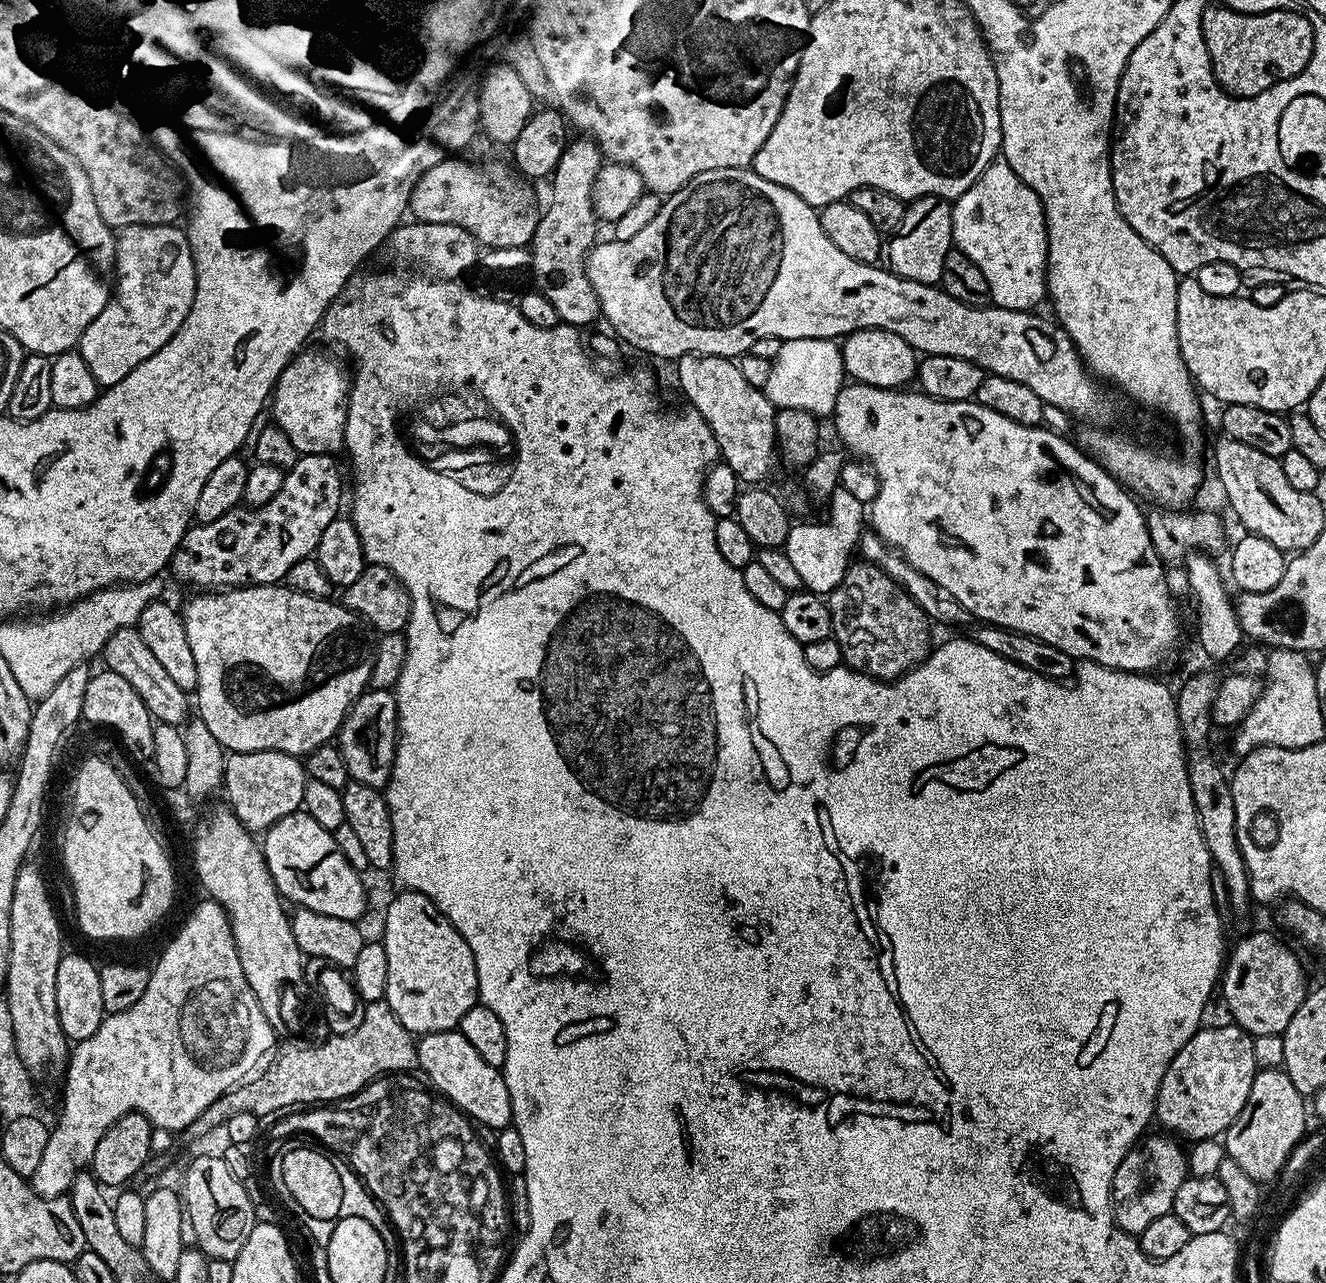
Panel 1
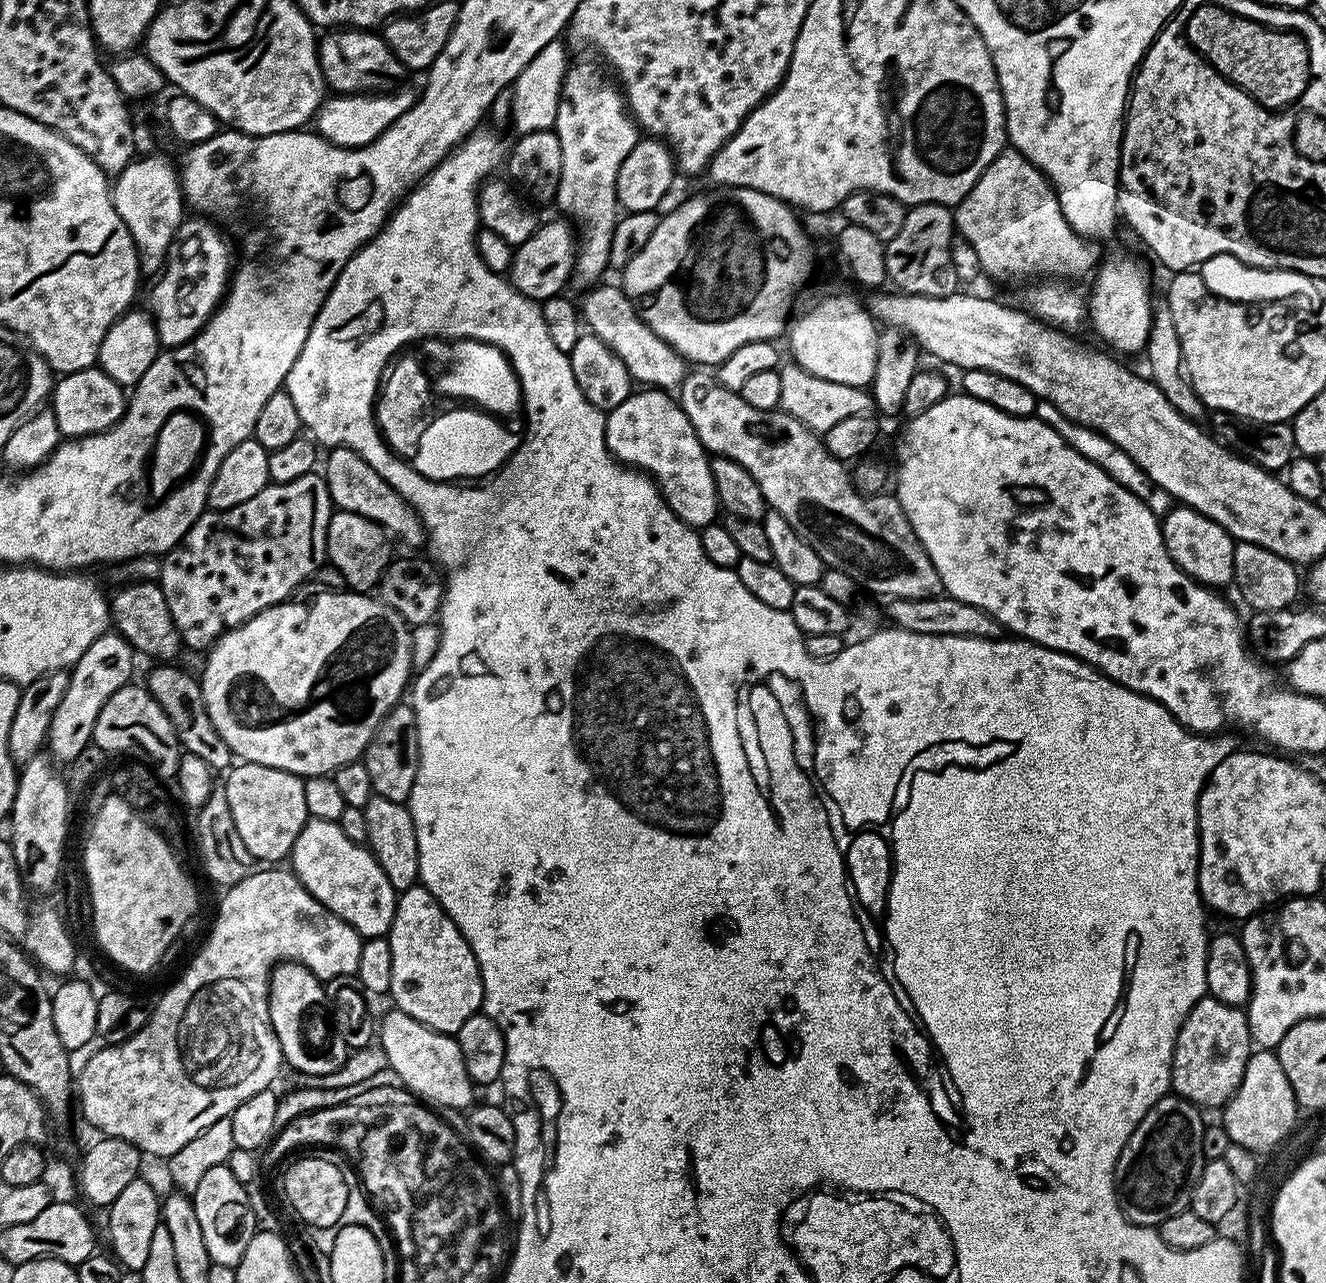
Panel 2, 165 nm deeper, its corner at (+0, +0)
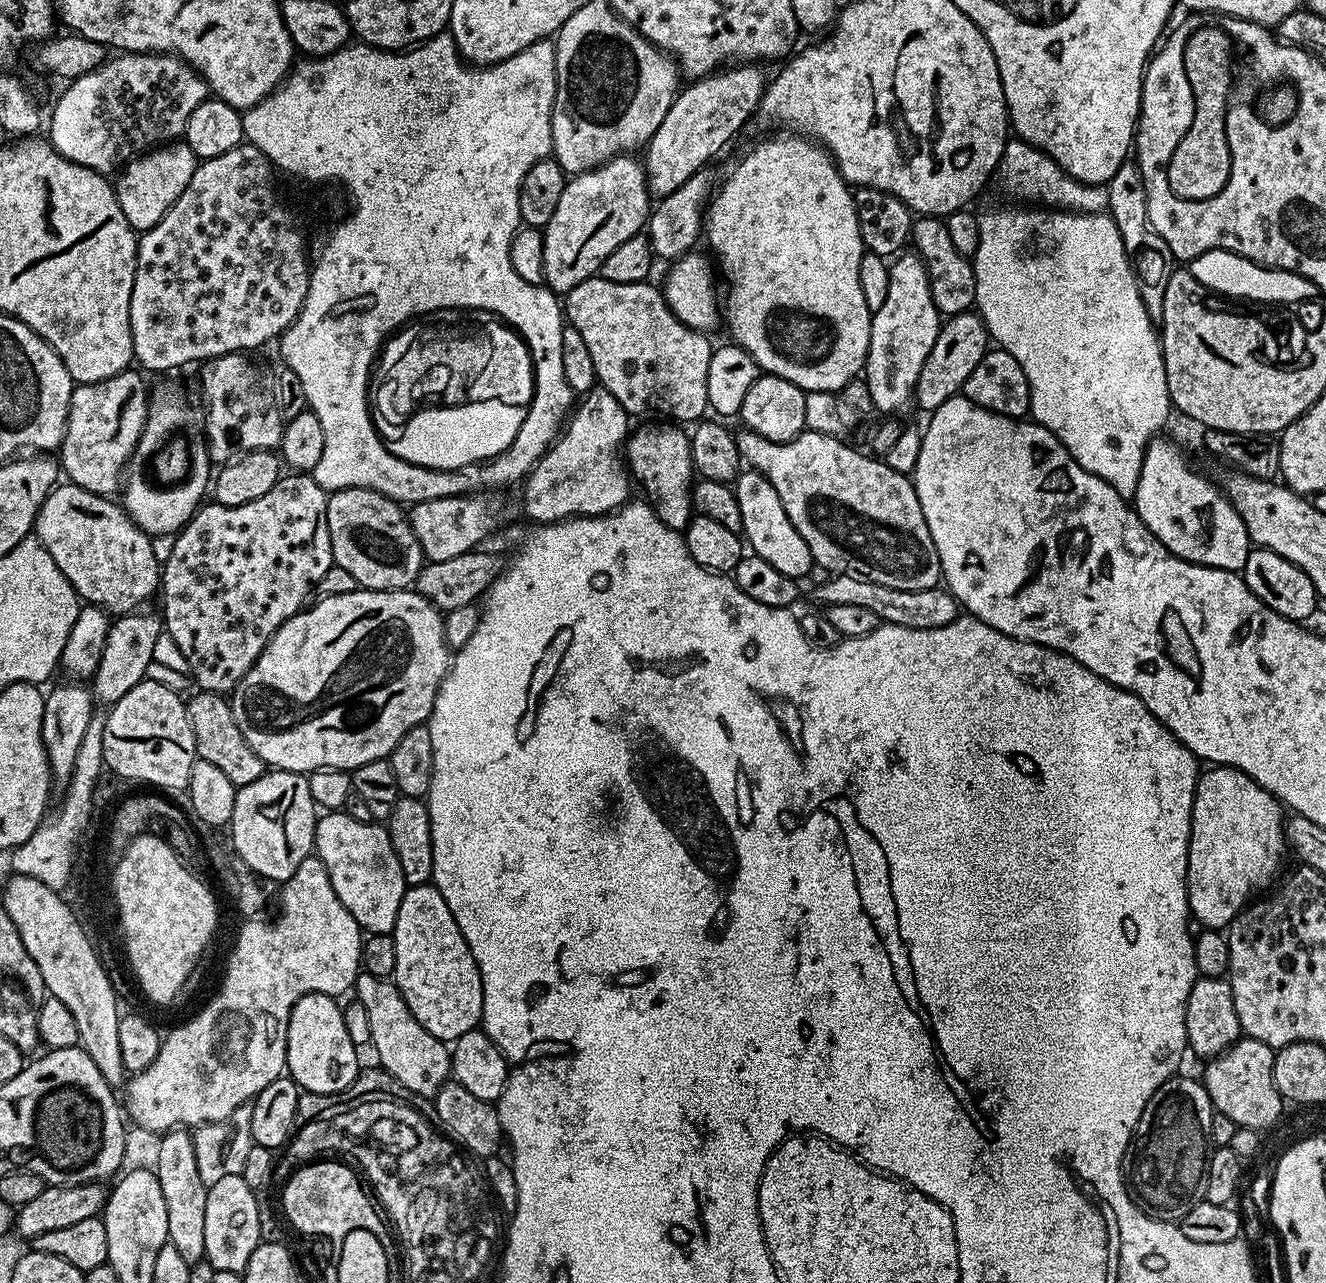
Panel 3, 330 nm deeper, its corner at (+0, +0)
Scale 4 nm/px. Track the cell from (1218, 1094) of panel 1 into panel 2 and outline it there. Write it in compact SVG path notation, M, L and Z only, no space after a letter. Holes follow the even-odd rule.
M1205 995L1190 1010L1180 1027L1176 1049L1172 1055L1172 1086L1175 1095L1186 1098L1197 1108L1223 1109L1238 1090L1244 1077L1246 1062L1254 1051L1248 1014L1243 1007L1235 1008Z

